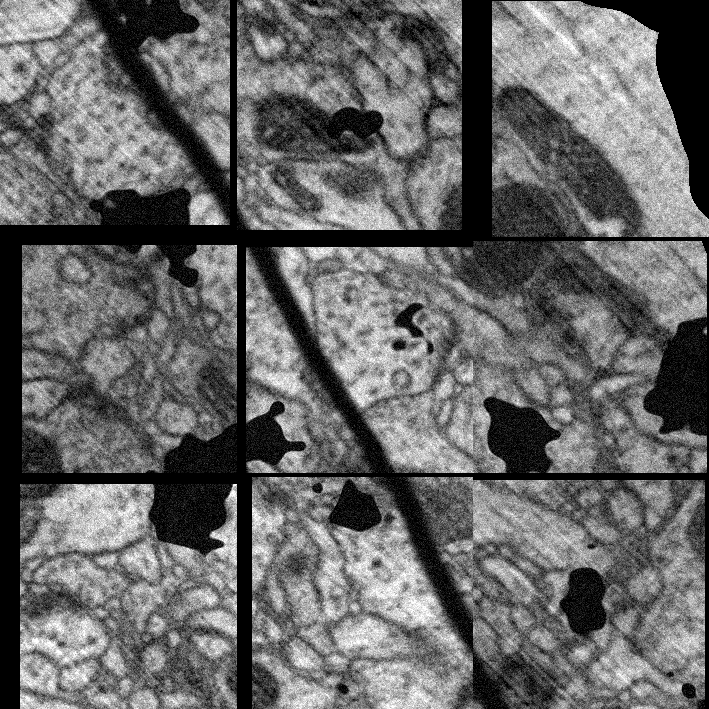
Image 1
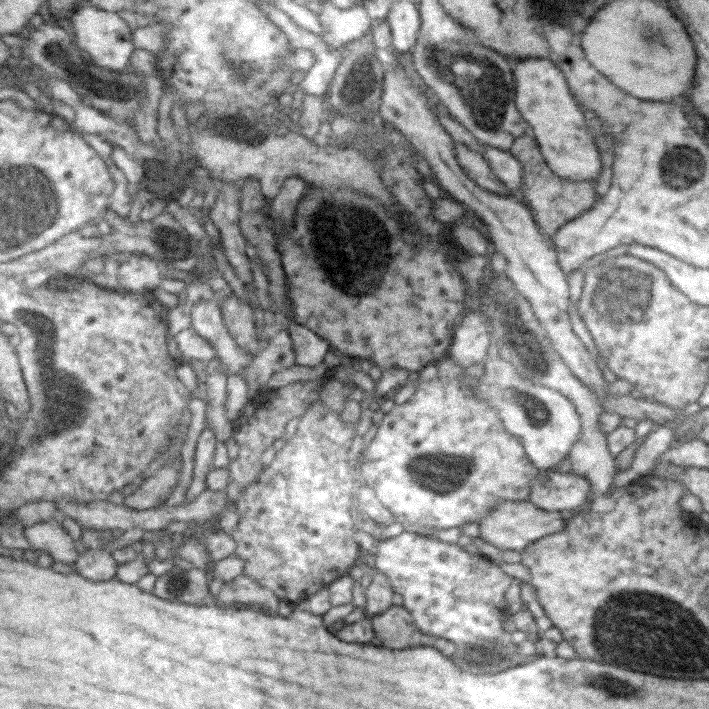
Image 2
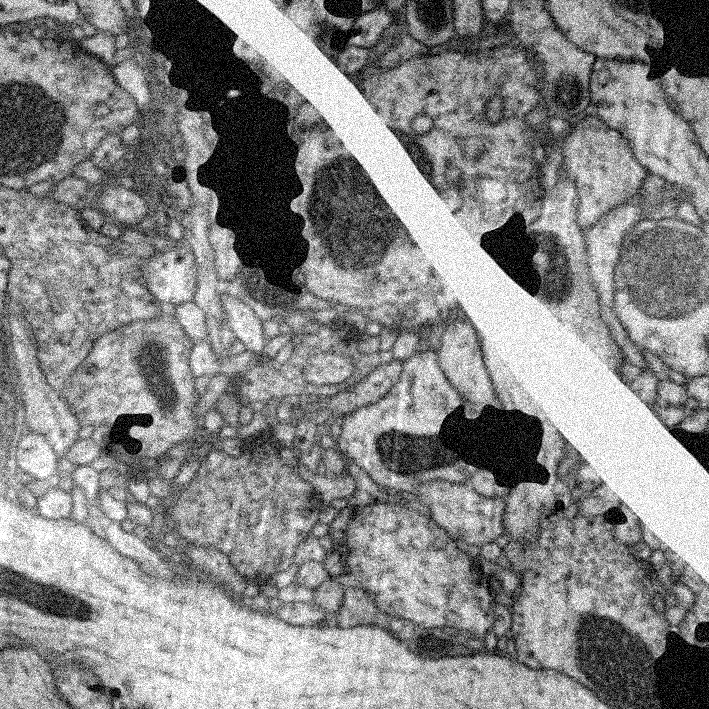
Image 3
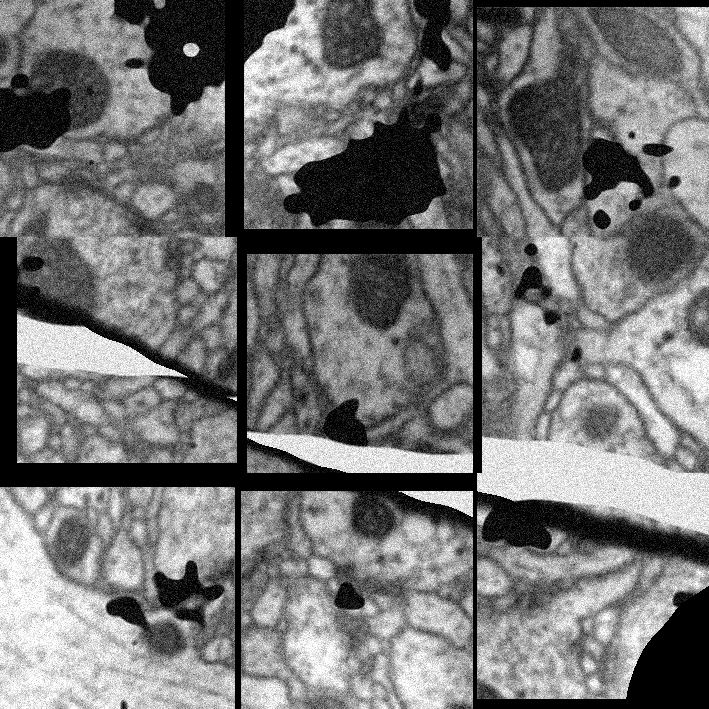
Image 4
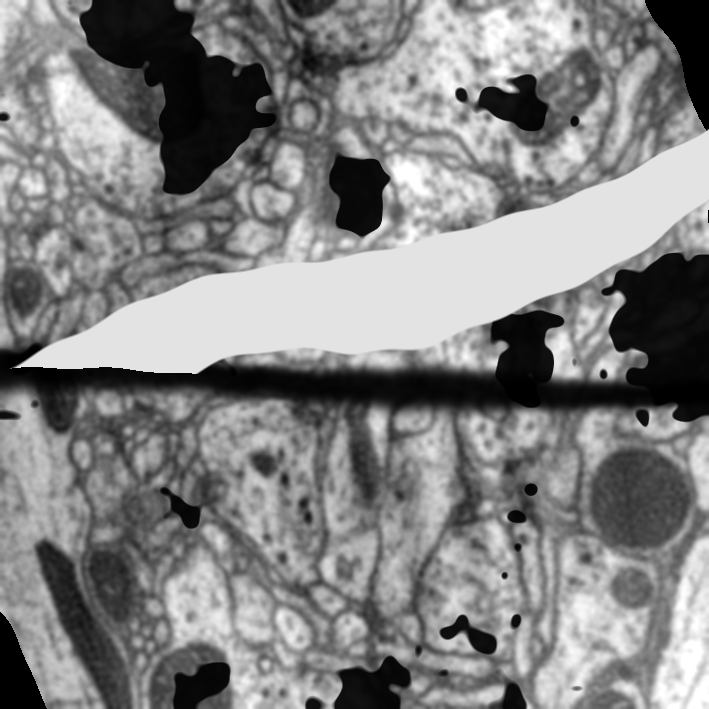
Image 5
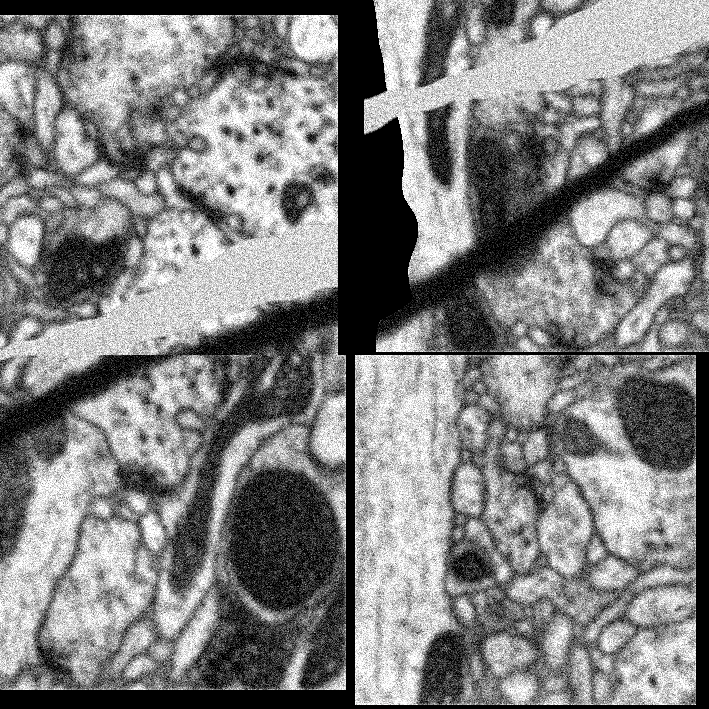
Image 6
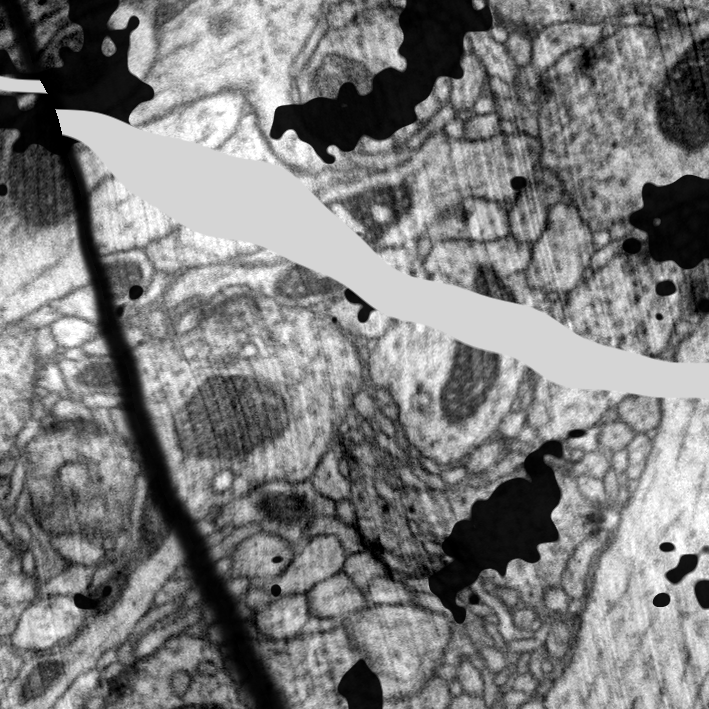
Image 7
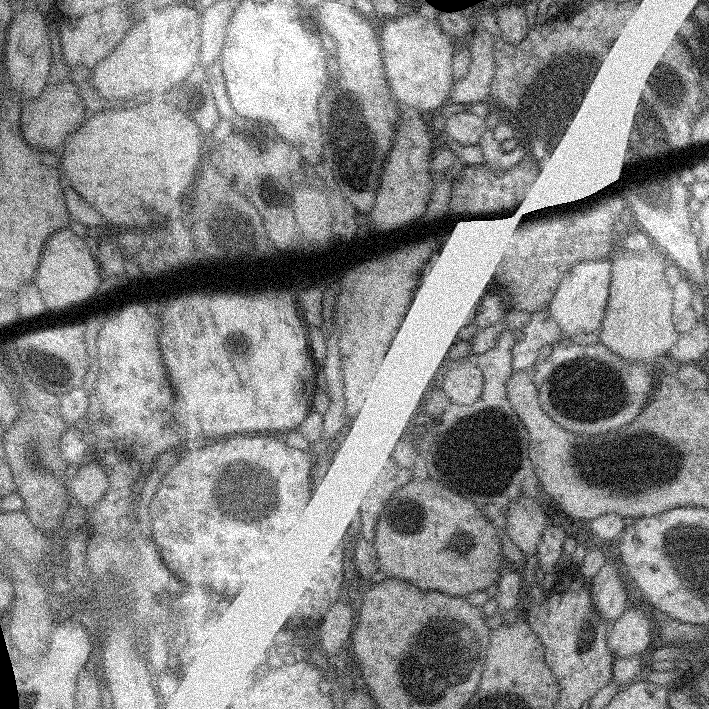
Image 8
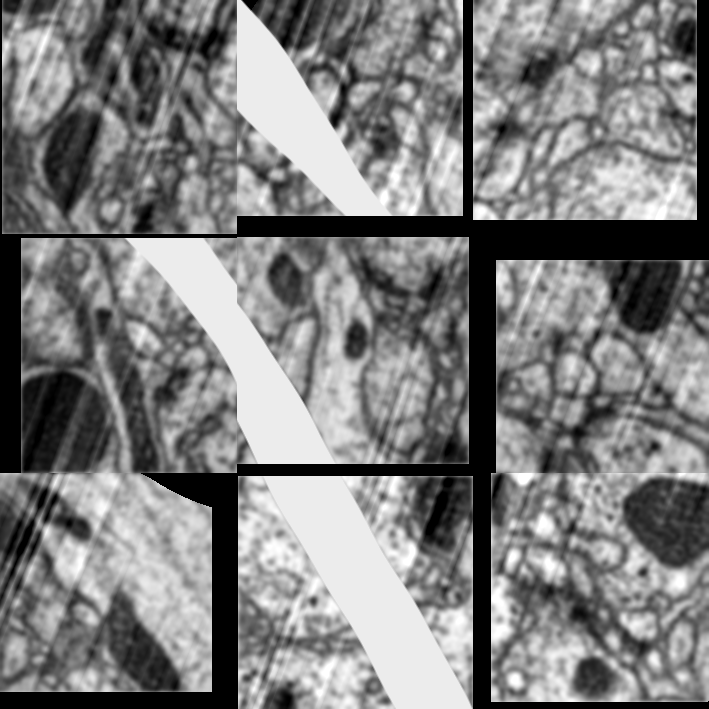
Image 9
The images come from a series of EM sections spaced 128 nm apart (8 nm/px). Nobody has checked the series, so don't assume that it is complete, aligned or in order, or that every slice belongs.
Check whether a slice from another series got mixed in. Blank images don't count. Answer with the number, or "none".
8

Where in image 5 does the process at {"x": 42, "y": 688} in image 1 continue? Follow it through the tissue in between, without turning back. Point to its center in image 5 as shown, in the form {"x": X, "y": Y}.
{"x": 4, "y": 182}

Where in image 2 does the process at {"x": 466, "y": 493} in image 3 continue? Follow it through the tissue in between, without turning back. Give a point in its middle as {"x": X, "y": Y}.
{"x": 510, "y": 525}

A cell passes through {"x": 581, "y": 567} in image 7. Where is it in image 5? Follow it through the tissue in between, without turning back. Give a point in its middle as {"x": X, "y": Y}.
{"x": 69, "y": 314}

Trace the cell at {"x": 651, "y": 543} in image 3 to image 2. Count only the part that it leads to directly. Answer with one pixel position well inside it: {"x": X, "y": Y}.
{"x": 703, "y": 482}

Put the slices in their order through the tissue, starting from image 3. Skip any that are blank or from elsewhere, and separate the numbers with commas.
3, 7, 2, 4, 5, 9, 6, 1

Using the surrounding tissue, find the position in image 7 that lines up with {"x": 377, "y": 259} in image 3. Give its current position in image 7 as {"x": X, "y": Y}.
{"x": 280, "y": 397}

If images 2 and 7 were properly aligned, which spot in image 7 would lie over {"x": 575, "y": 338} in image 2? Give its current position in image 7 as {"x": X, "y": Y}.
{"x": 380, "y": 162}

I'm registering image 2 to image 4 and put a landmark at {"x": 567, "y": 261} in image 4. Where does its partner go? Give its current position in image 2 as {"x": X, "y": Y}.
{"x": 528, "y": 182}

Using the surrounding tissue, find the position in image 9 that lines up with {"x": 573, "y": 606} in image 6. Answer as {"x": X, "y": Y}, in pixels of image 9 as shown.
{"x": 592, "y": 75}

